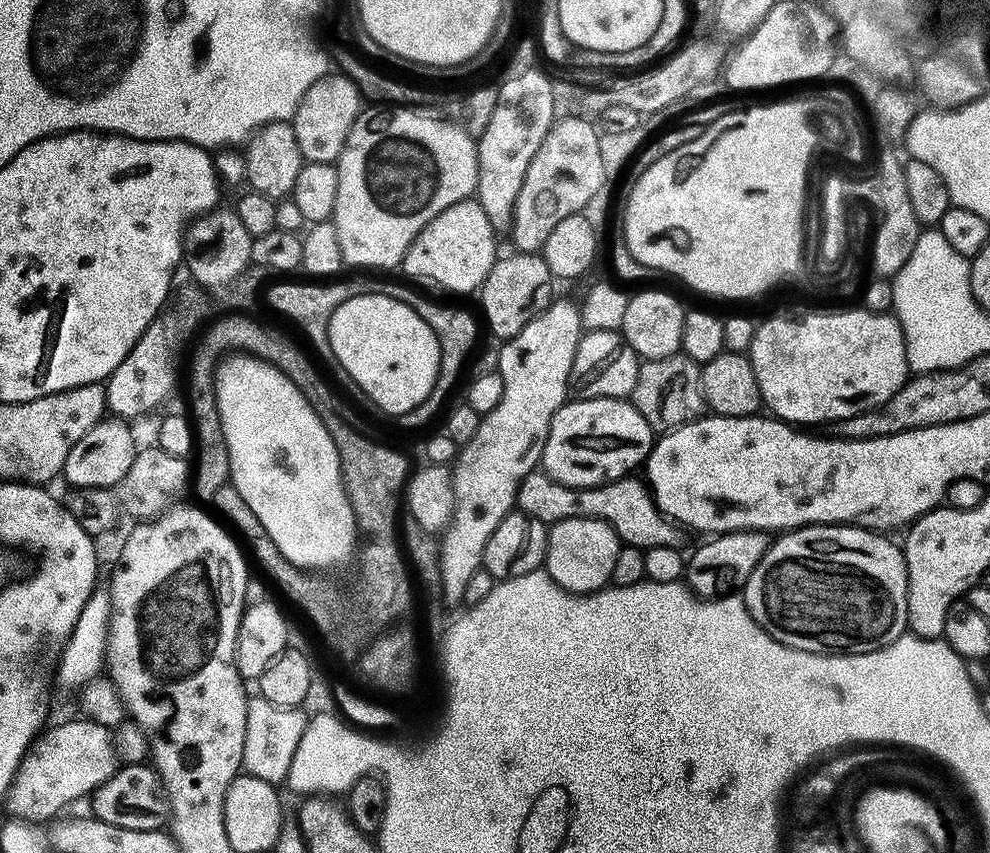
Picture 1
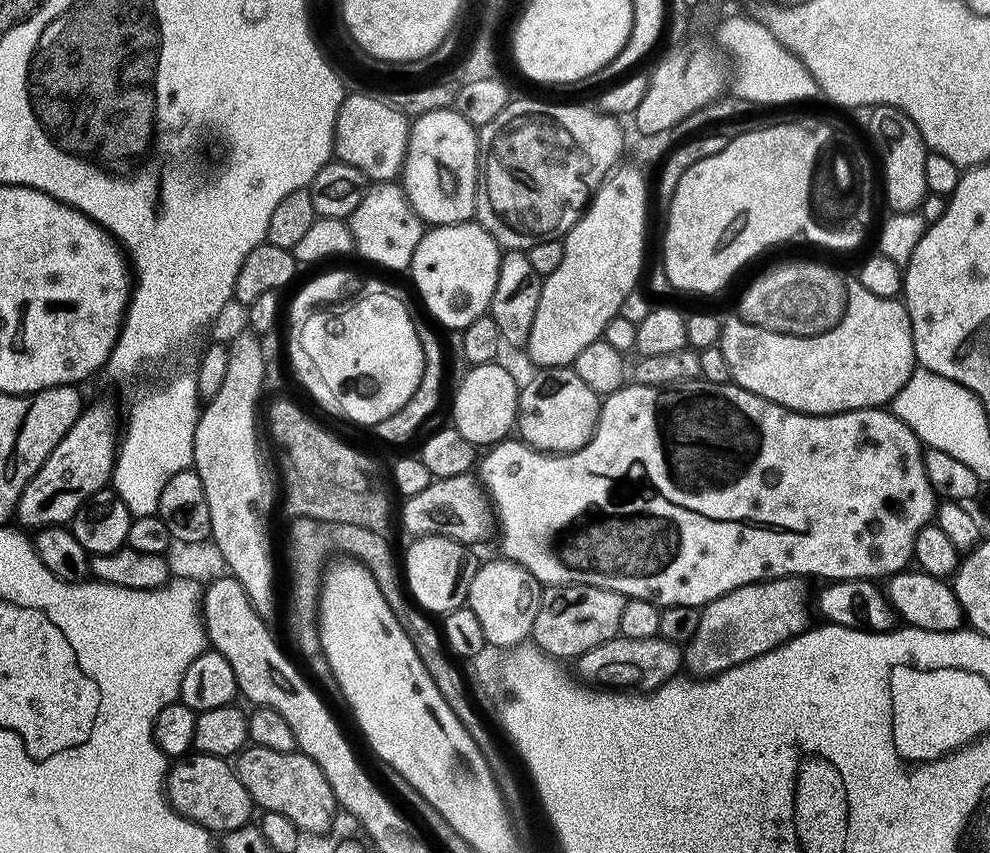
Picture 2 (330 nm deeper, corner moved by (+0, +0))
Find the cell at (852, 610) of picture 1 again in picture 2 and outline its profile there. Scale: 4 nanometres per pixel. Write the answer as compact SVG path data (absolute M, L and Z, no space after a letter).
M784 576L780 580L760 580L757 584L747 584L738 590L730 590L726 594L722 594L722 598L705 604L700 609L698 628L683 649L683 667L689 668L692 671L689 673L693 677L711 678L742 662L758 658L762 654L774 650L779 644L784 644L795 636L801 636L807 632L810 627L810 621L808 621L810 594L808 598L808 588L804 584L807 583L799 576Z

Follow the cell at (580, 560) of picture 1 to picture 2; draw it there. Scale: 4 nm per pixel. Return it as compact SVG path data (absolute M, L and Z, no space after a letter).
M589 584L545 587L534 618L531 639L541 652L561 661L568 662L571 656L583 658L598 645L617 639L625 601L625 596L614 590Z

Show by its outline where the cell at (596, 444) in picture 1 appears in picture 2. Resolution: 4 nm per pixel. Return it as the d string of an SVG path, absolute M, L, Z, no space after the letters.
M565 366L563 368L545 368L537 371L537 376L532 376L528 381L523 381L518 392L516 401L516 423L518 425L519 439L537 452L551 452L559 454L562 452L573 452L582 446L594 434L596 423L600 417L601 397L597 396L582 378L578 378L575 367Z

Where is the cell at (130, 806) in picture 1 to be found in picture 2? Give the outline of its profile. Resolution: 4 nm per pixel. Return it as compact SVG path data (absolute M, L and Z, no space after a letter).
M199 754L180 758L169 767L166 781L168 803L188 820L207 828L209 833L227 834L253 819L254 801L236 777L235 767L227 759Z

